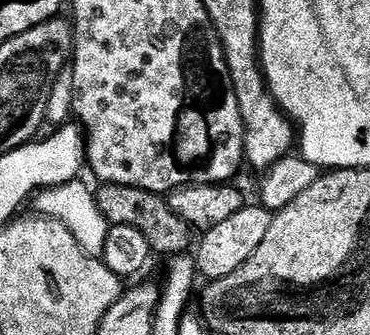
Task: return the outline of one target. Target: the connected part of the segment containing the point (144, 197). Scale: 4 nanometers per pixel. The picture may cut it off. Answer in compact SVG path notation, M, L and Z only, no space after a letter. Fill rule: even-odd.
M102 184L99 189L96 192L98 212L104 214L107 224L111 226L123 224L140 230L140 233L144 234L144 238L147 239L151 253L158 255L159 252L160 255L166 256L165 258L181 256L191 251L192 230L188 226L188 222L184 222L180 218L176 218L176 214L172 214L165 195L115 184Z

